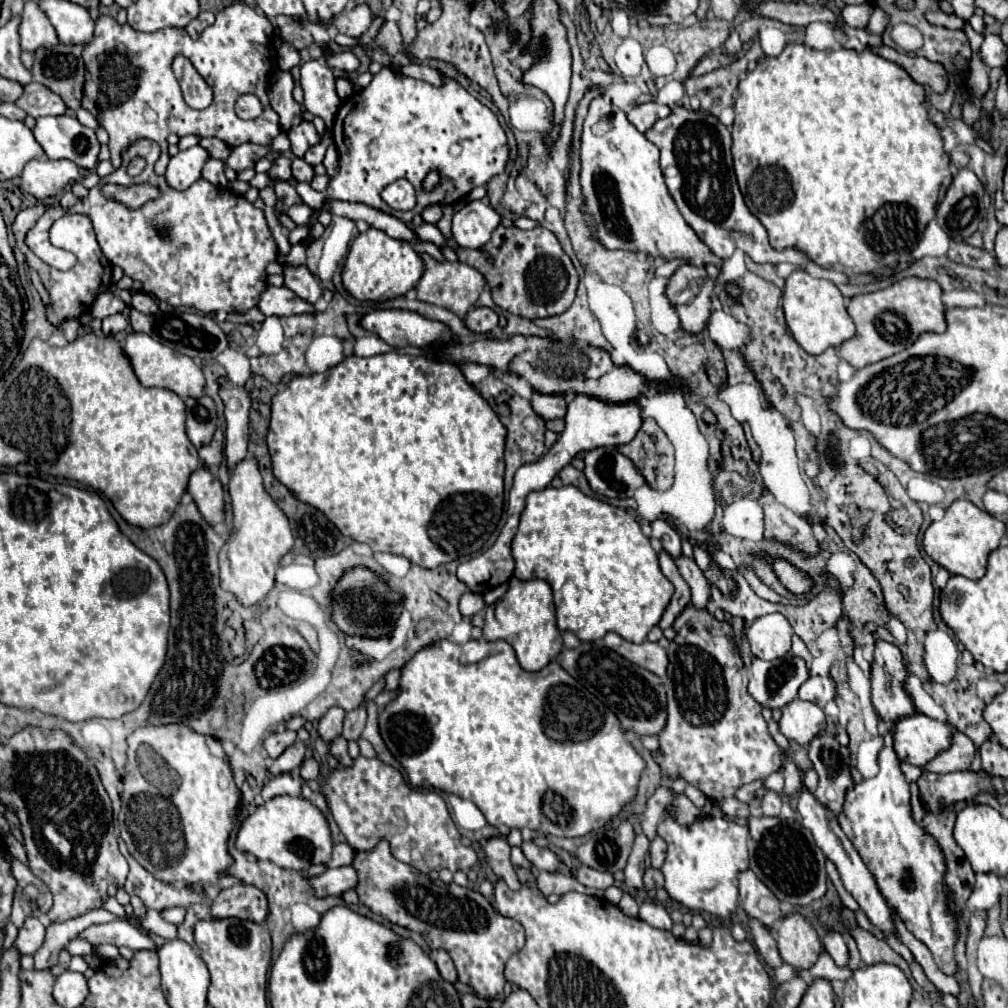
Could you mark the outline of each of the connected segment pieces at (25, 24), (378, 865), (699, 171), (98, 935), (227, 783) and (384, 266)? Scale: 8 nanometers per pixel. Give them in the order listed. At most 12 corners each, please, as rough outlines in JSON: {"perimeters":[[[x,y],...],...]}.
{"perimeters":[[[26,1],[20,47],[36,53],[60,43],[36,1]],[[356,851],[362,905],[494,999],[524,927],[478,891]],[[674,107],[644,135],[682,217],[728,259],[806,263],[772,249],[744,205],[732,137]],[[126,921],[86,927],[78,939],[92,945],[156,949]],[[188,725],[128,737],[120,837],[216,883],[240,791]],[[370,227],[352,241],[342,283],[360,301],[414,289],[424,263]]]}

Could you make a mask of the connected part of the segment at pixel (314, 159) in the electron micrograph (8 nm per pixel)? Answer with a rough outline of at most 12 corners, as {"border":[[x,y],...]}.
{"border":[[326,133],[320,143],[308,149],[304,161],[310,165],[322,163],[324,153],[333,142]]}

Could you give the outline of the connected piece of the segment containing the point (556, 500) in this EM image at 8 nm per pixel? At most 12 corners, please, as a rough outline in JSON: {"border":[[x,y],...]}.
{"border":[[572,485],[526,497],[516,579],[558,629],[632,643],[674,593],[638,521]]}

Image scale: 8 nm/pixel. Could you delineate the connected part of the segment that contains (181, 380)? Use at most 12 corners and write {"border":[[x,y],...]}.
{"border":[[146,333],[122,351],[144,387],[182,399],[202,395],[204,375],[190,357]]}

